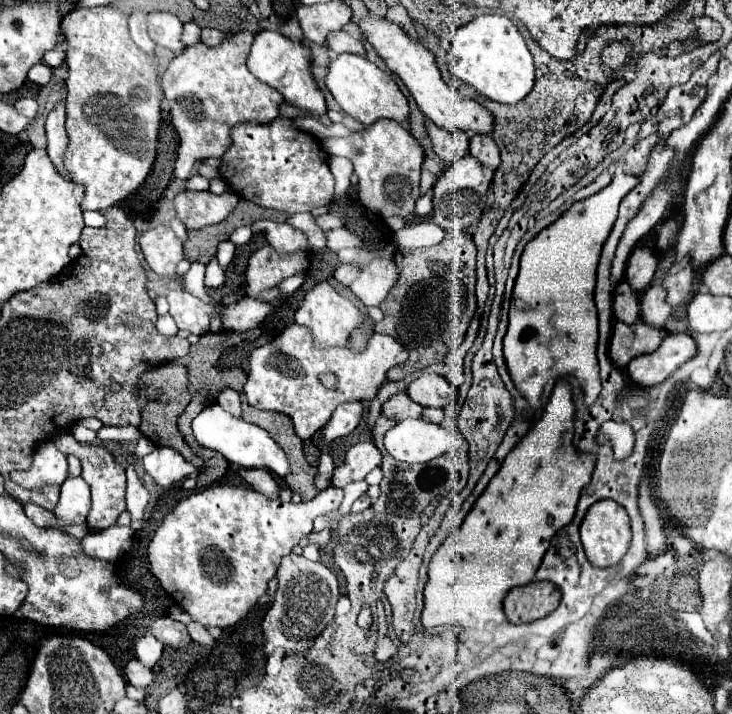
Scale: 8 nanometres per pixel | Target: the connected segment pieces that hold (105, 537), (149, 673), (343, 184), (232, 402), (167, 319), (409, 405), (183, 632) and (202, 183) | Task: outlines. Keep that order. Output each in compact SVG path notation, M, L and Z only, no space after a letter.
M109 527L99 533L89 533L87 539L81 541L83 551L91 557L99 557L103 561L117 561L123 553L131 549L131 527Z
M135 658L131 659L123 670L126 680L139 689L147 689L154 679L154 672L152 669L145 667Z
M331 157L329 167L335 178L334 201L337 201L349 189L349 177L353 173L353 165L345 157Z
M221 389L221 393L217 395L217 405L221 409L225 409L227 413L231 413L233 417L241 417L241 397L237 391L233 389Z
M165 315L165 317L157 319L157 331L161 335L167 335L167 337L177 335L177 325L175 325L175 321L171 321L171 315Z
M407 393L393 395L387 403L383 403L383 415L387 415L393 421L417 419L417 417L421 417L421 413L423 413L423 407L415 401L411 401L411 397Z
M157 617L151 623L149 633L153 633L159 641L163 641L163 645L169 645L169 647L175 647L175 649L187 647L191 643L187 625L173 621L171 617Z
M193 175L191 179L185 181L185 187L191 191L203 191L203 189L209 189L209 179L203 175Z

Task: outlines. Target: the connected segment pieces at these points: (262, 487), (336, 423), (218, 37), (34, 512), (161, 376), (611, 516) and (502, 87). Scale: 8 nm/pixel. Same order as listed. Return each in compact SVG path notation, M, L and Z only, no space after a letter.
M231 465L233 471L237 471L253 489L261 491L263 495L271 497L271 499L279 499L279 487L275 483L275 479L269 475L269 471L263 469L243 469L237 465Z
M349 401L349 403L341 403L333 417L331 417L331 423L325 425L323 429L323 439L329 443L337 437L343 437L343 435L349 435L361 421L361 415L363 415L363 405L361 401Z
M201 29L201 43L209 45L209 47L221 43L223 37L225 37L225 35L223 35L221 31L215 31L215 29Z
M25 503L25 515L37 523L39 527L57 527L57 519L53 517L53 513L49 513L47 509L35 505L35 503Z
M165 365L165 367L155 367L151 371L145 371L141 375L141 387L147 393L147 405L143 405L143 421L139 425L141 433L151 439L155 445L163 445L163 447L171 447L175 451L179 451L187 461L191 461L193 465L201 467L203 459L197 457L191 447L185 443L185 439L181 437L179 429L177 429L177 417L185 411L185 407L191 401L191 393L187 389L187 369L181 365Z
M603 499L603 501L593 503L587 509L585 519L581 523L581 541L583 541L583 549L585 549L587 559L595 567L617 565L621 561L621 557L625 555L625 551L629 549L629 543L631 543L631 525L629 525L627 511L611 499Z
M479 15L459 27L449 51L449 67L463 83L473 85L481 95L497 103L517 103L535 83L533 55L527 49L519 29L505 15Z

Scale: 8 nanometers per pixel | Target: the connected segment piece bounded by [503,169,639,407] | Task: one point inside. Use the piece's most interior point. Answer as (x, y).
(552, 332)

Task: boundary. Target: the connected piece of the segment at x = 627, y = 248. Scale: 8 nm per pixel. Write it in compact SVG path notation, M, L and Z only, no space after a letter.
M659 185L655 193L645 201L643 209L637 213L635 219L629 221L615 253L613 269L611 269L611 283L619 283L625 275L625 263L631 253L631 249L639 243L641 237L645 237L661 219L665 213L665 207L671 201L671 187L669 185Z

